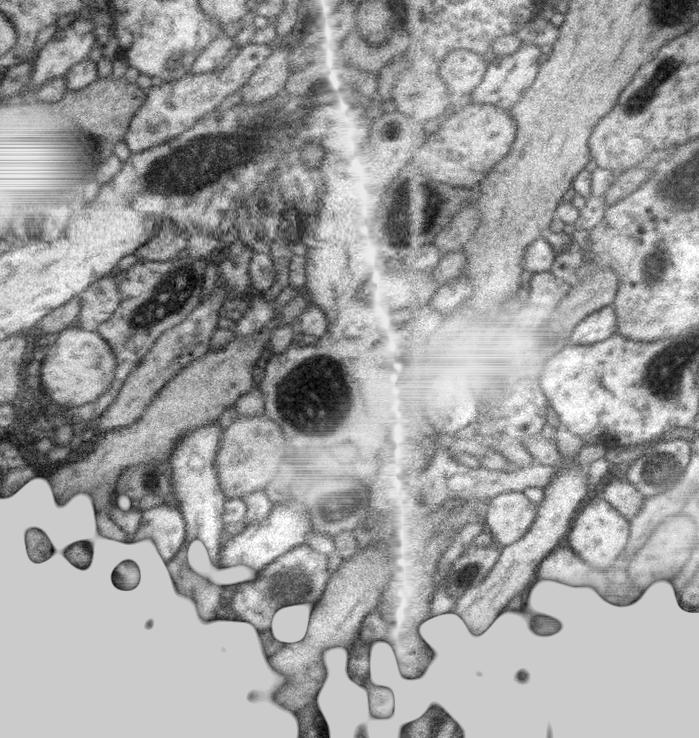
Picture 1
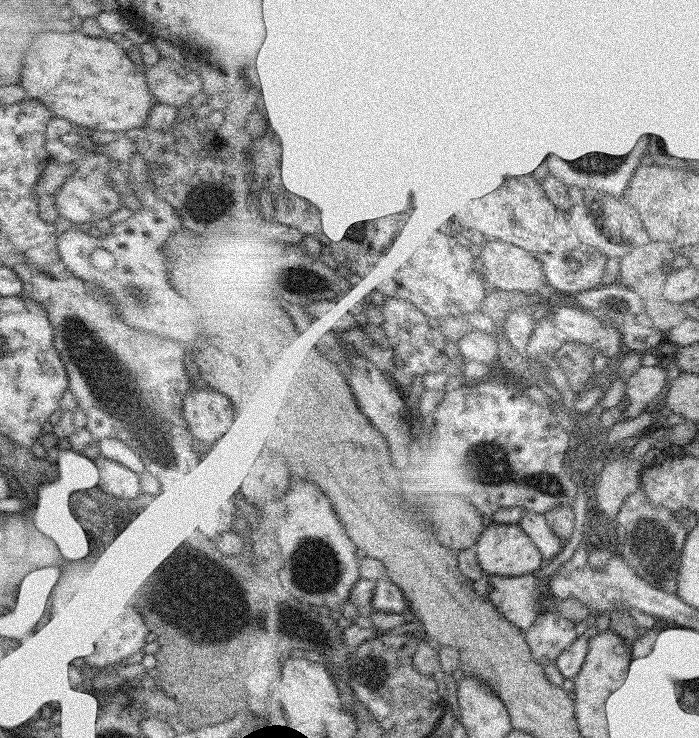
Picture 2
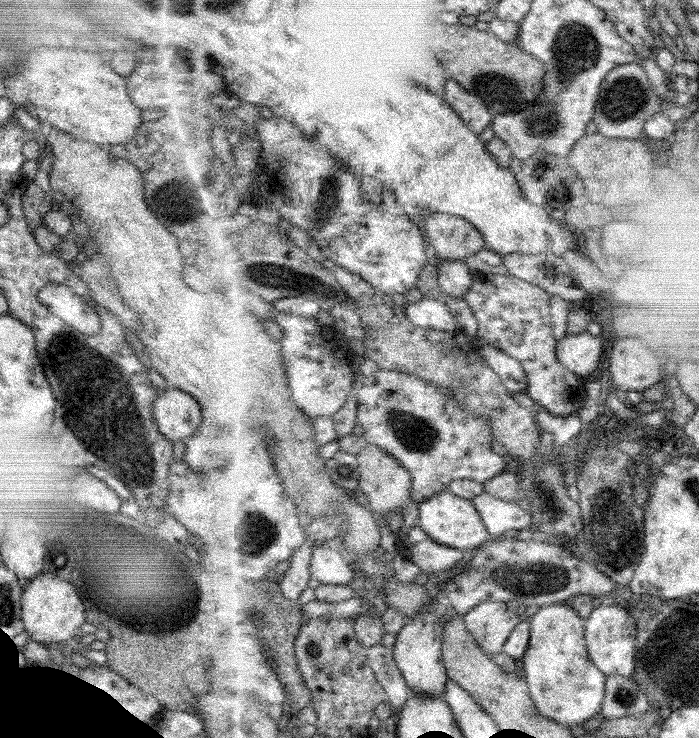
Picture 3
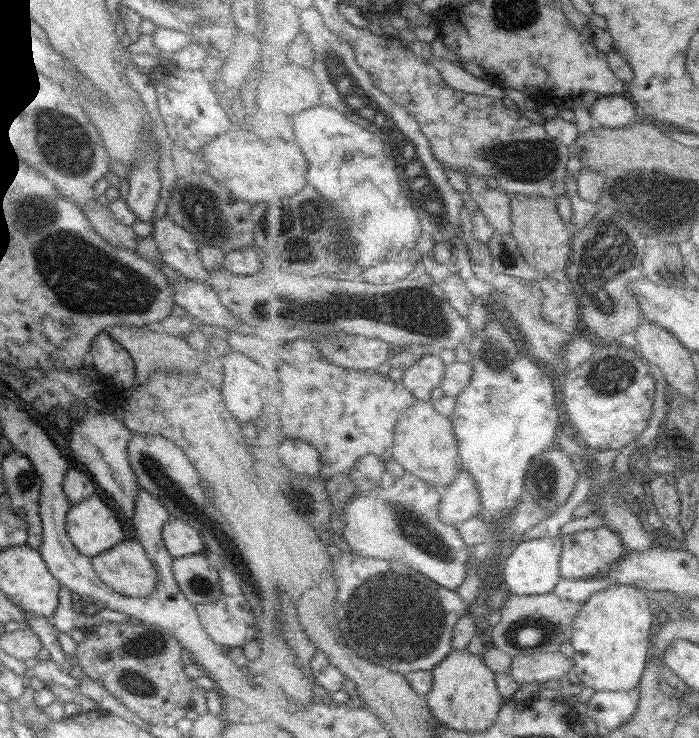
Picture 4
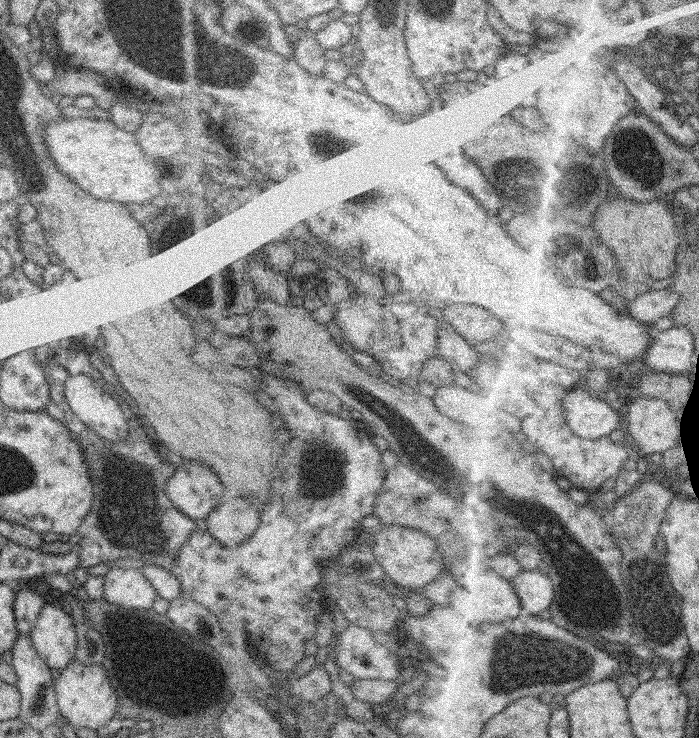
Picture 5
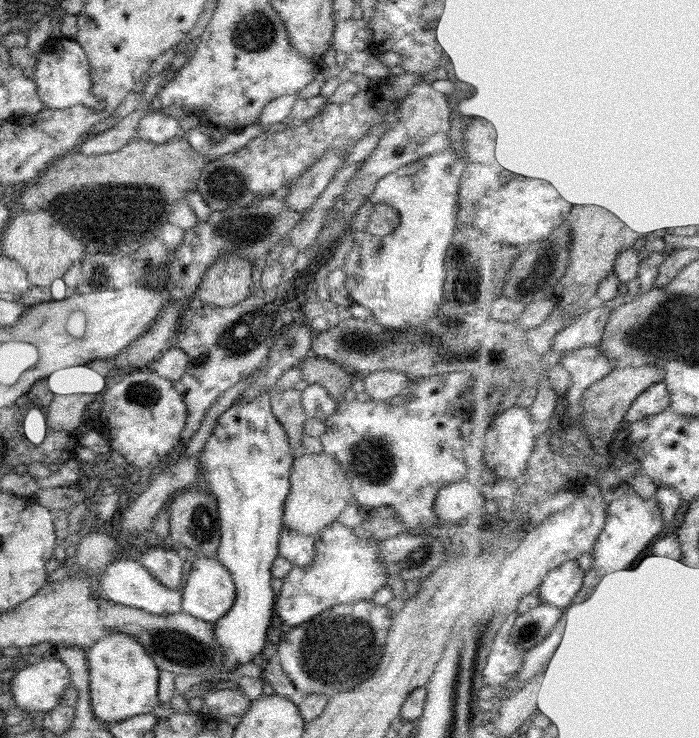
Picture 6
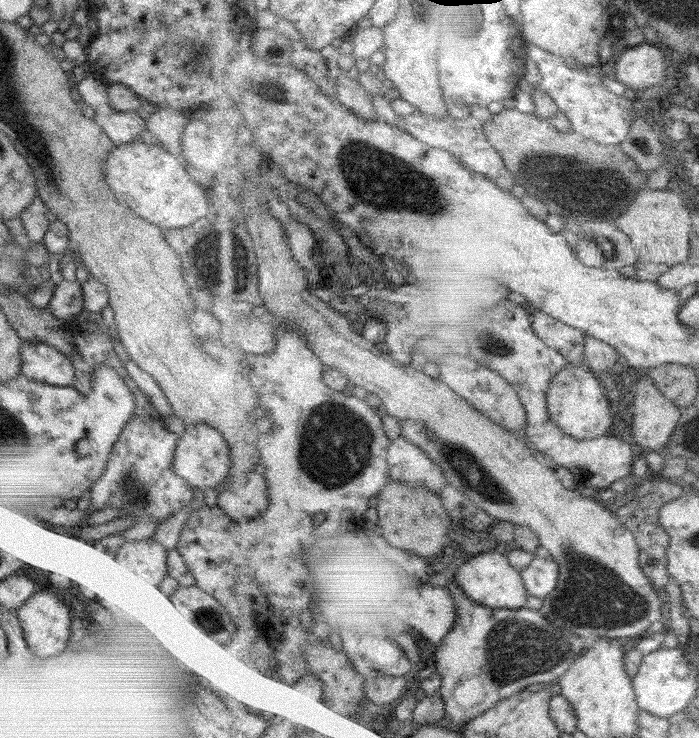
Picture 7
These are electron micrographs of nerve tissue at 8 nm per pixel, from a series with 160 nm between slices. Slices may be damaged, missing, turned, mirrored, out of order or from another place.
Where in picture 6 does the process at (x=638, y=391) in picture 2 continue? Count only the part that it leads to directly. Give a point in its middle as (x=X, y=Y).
(x=141, y=417)

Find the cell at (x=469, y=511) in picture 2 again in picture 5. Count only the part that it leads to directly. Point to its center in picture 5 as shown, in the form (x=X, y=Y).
(x=412, y=558)

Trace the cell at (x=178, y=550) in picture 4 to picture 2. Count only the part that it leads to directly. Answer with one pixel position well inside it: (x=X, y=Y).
(x=119, y=482)

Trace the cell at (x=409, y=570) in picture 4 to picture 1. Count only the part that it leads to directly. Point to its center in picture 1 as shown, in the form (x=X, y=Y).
(x=281, y=593)

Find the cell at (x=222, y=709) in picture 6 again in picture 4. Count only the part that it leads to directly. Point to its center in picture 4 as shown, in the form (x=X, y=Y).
(x=530, y=668)

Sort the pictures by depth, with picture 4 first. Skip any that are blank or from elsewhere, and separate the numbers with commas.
4, 6, 1, 7, 5, 3, 2

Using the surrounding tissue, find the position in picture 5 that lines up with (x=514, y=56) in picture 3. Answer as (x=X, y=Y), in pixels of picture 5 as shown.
(x=522, y=136)

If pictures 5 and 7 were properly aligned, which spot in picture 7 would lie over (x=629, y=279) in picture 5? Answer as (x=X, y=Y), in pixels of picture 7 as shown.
(x=640, y=261)

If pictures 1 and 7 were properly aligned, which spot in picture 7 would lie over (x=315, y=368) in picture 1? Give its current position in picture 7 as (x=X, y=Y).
(x=337, y=415)

